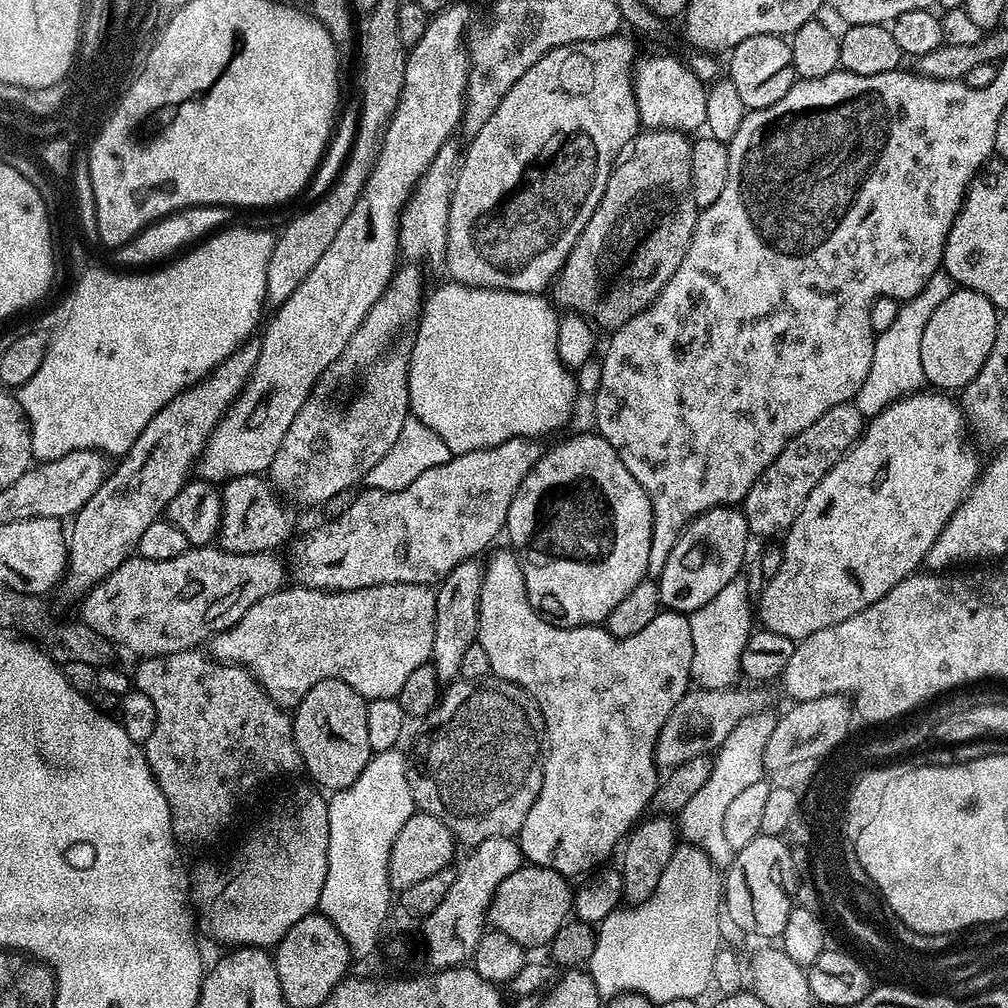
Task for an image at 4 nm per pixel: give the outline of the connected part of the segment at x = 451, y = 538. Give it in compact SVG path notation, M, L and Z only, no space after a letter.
M510 438L493 448L483 448L477 452L462 452L453 455L450 462L442 466L434 466L434 470L426 470L426 474L418 474L406 490L394 490L393 492L383 492L377 488L364 488L359 494L356 494L353 504L337 520L320 522L317 528L309 530L305 536L300 536L292 544L292 564L290 560L290 576L292 576L297 585L306 588L319 588L321 590L339 590L349 592L359 588L369 588L379 584L426 584L429 586L439 585L448 575L461 563L469 558L479 557L479 552L487 553L493 547L492 543L496 540L496 535L505 531L508 515L510 514L510 502L514 502L514 494L522 486L526 474L534 465L540 461L542 448L539 448L537 441L532 438Z

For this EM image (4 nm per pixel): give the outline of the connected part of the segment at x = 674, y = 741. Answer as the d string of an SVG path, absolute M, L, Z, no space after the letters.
M700 688L689 690L670 710L670 718L662 726L656 743L656 766L671 770L683 766L692 758L708 756L720 748L724 740L753 711L752 700L744 692L732 688Z

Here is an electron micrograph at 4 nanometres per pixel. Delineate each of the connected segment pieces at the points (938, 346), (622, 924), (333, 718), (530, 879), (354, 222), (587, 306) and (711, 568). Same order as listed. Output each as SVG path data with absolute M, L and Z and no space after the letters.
M957 287L930 314L930 322L922 330L920 343L920 365L924 371L924 379L933 389L963 390L982 370L982 362L990 354L990 346L994 346L998 310L982 294L969 288Z
M685 842L677 843L676 848L672 852L670 862L666 866L666 870L662 870L662 878L658 878L658 886L654 890L654 894L646 902L634 904L631 906L620 906L616 911L610 913L608 917L600 921L596 928L596 945L594 946L594 954L590 954L586 965L586 971L592 977L594 986L598 990L601 998L611 998L617 996L619 992L640 992L651 1000L653 1005L663 1006L671 1000L696 1000L700 998L707 988L712 984L712 967L714 966L714 958L717 952L721 951L720 944L720 916L716 911L722 908L722 876L719 871L713 867L710 858L706 856L702 849L696 848L692 844Z
M341 680L318 682L318 686L314 686L310 694L306 694L306 698L302 698L302 702L296 705L292 716L292 733L296 739L296 749L300 752L302 768L321 784L321 789L332 788L333 793L341 792L343 788L349 788L356 781L362 770L366 770L369 760L374 755L370 738L366 738L367 709L364 697L359 696L349 684Z
M521 866L498 886L488 907L487 919L497 932L514 938L525 950L551 945L554 934L573 915L574 888L569 881L549 868Z
M453 2L448 8L443 8L441 12L435 13L429 19L426 26L426 34L422 34L422 39L419 40L412 48L407 49L408 61L406 62L406 78L404 85L400 91L398 98L398 106L394 110L394 114L390 118L388 128L384 132L384 138L380 141L380 150L376 155L376 160L372 163L372 172L368 175L367 182L364 183L362 194L358 198L358 202L354 202L354 210L350 210L350 214L346 214L346 222L342 222L342 230L338 230L338 234L334 234L334 242L330 242L330 247L324 251L322 258L318 258L314 270L310 270L310 274L306 274L306 278L302 278L302 282L298 286L298 290L294 290L294 294L290 294L290 298L286 298L286 302L279 305L275 309L276 312L272 316L272 321L268 325L265 323L264 337L258 340L260 346L260 353L258 354L258 362L254 366L254 370L250 374L247 384L241 390L239 396L236 397L235 402L228 407L227 412L220 417L216 423L216 429L212 431L212 437L208 439L207 444L204 445L204 451L201 452L198 461L198 476L202 480L210 480L213 482L225 482L230 479L238 478L240 475L257 475L264 474L271 469L274 462L274 454L278 454L278 446L282 446L282 438L286 438L286 430L290 430L290 422L294 422L294 418L298 414L298 410L302 410L302 406L306 402L306 398L312 392L312 387L320 380L320 375L330 367L330 365L342 354L342 350L346 350L346 346L350 342L350 338L354 338L354 334L358 330L358 326L362 326L362 322L366 318L366 314L370 310L370 306L374 306L374 302L378 302L378 298L382 298L385 288L392 280L392 273L398 267L396 261L396 252L398 253L398 237L400 235L400 214L405 211L404 204L409 199L413 199L416 184L419 182L421 176L431 168L434 158L438 154L438 150L442 150L442 146L449 143L452 131L459 129L462 124L462 117L464 115L464 105L466 103L466 89L468 86L468 53L466 51L466 35L464 36L464 27L468 24L468 12L460 5L460 2Z
M644 130L632 141L626 155L613 167L590 222L586 222L572 253L560 269L560 296L571 311L579 312L601 329L615 330L655 300L680 265L692 241L698 209L692 200L690 187L691 157L689 137L682 132Z
M736 506L712 508L694 517L674 542L666 566L658 577L660 602L665 609L691 614L697 612L730 578L741 575L750 533L743 511Z

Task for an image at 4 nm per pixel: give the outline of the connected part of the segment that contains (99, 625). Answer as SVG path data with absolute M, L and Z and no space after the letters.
M192 546L187 552L178 554L178 558L169 558L166 562L154 562L133 554L83 597L83 623L98 630L98 634L112 641L117 649L125 648L133 652L136 658L165 656L195 649L203 640L204 643L211 641L218 633L234 627L238 618L242 618L242 614L246 614L254 602L285 587L286 564L276 556L271 551L232 553L220 546Z

